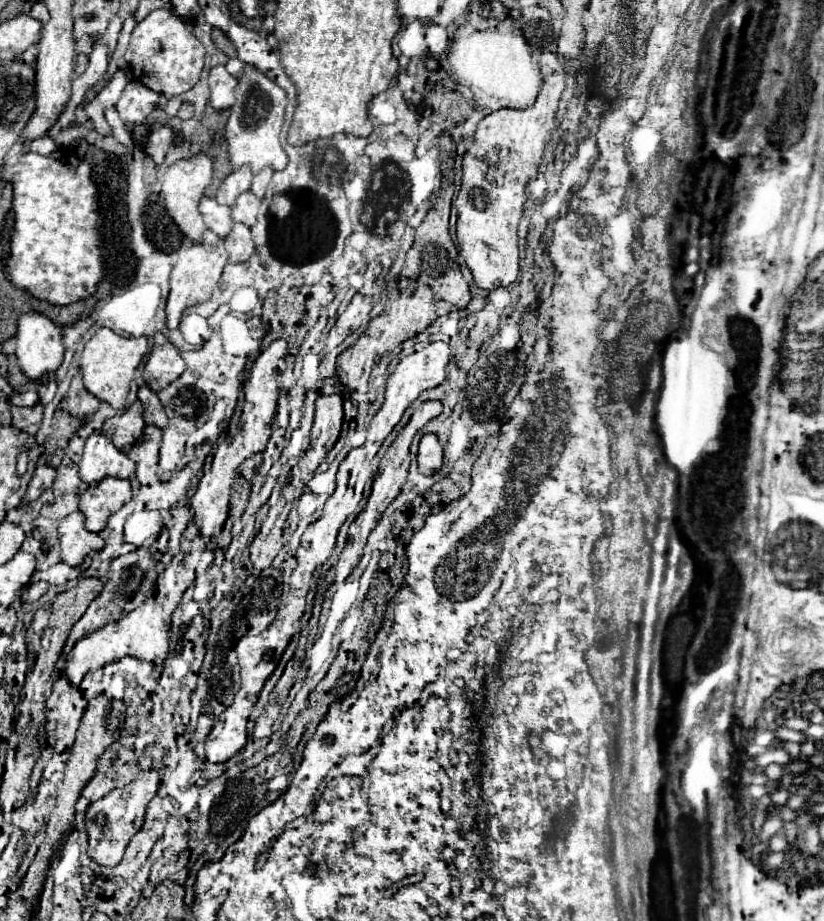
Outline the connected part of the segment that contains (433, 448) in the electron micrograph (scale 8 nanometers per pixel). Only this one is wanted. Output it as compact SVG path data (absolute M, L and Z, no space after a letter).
M423 434L421 442L419 442L417 462L419 462L419 472L425 474L425 476L431 476L441 468L441 464L443 464L443 448L441 448L435 434Z

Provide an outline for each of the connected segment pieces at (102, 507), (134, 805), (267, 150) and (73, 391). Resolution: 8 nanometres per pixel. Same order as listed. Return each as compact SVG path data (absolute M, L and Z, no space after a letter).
M105 478L89 486L79 502L79 510L85 514L85 528L89 532L101 532L107 526L109 516L129 500L131 500L129 480Z
M151 768L147 772L141 772L125 788L109 792L107 796L103 796L101 800L93 802L87 808L87 814L85 814L85 826L87 826L87 834L89 834L87 854L93 862L97 862L101 866L117 866L121 862L131 836L143 826L145 808L147 808L149 800L157 794L157 790L159 790L159 772Z
M247 68L245 74L239 76L235 98L237 100L231 108L231 116L225 128L227 154L233 170L243 164L249 164L253 174L261 172L267 166L273 170L283 170L287 166L287 154L281 148L279 132L283 126L283 114L287 104L285 90L281 90L273 80L263 76L259 70Z
M75 378L75 380L71 382L69 394L67 394L67 398L65 398L63 410L69 412L71 416L83 420L83 418L93 416L93 414L97 412L97 408L99 408L99 400L83 388L83 384L81 384L79 378Z

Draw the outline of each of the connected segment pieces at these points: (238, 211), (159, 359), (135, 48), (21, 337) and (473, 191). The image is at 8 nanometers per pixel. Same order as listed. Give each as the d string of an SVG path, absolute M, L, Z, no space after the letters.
M245 192L237 198L235 206L231 208L231 220L233 222L241 222L245 226L255 226L257 222L257 210L259 210L261 200L255 198L251 192Z
M161 332L153 336L153 350L145 364L143 378L153 392L163 390L167 384L177 380L185 370L181 350L177 350Z
M167 8L153 10L149 16L137 22L137 26L131 32L129 48L125 52L125 60L135 80L159 94L165 94L167 98L183 94L195 86L203 70L203 58L203 44L191 34L191 28L187 24L181 24L177 16Z
M29 312L19 318L17 326L17 366L33 380L47 384L63 362L63 344L59 328L43 314Z
M543 52L539 56L539 68L543 76L541 92L533 106L525 110L495 110L493 114L487 114L475 130L475 142L463 156L463 182L459 196L455 200L457 208L457 245L459 256L465 260L467 268L473 274L473 284L483 290L493 290L499 286L509 286L517 280L519 274L519 246L517 246L517 224L523 216L523 204L525 204L525 184L537 174L545 150L545 142L551 136L555 128L555 112L561 92L565 90L565 72L563 64L553 52Z

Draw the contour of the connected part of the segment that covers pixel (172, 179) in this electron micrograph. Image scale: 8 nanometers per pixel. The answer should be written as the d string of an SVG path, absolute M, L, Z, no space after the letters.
M205 154L175 162L173 166L169 166L169 170L165 172L165 178L163 178L161 196L165 198L165 208L167 208L169 216L173 218L173 222L179 226L179 230L195 242L203 240L205 224L203 224L203 218L201 218L197 206L205 194L205 188L211 184L211 178L213 178L213 162Z

